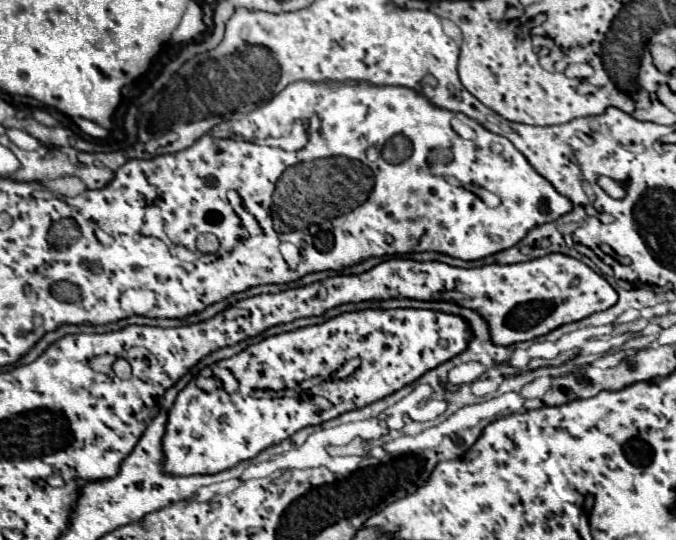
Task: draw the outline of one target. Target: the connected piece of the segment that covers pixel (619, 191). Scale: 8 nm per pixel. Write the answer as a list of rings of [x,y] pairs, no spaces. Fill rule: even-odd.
[[[598,177],[598,185],[600,185],[610,197],[614,197],[614,199],[624,199],[624,195],[626,195],[626,191],[624,191],[614,179],[610,179],[610,177]]]

